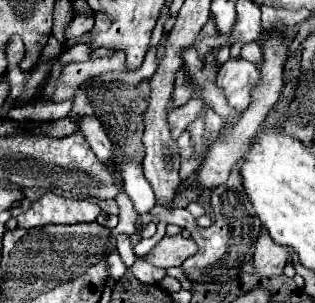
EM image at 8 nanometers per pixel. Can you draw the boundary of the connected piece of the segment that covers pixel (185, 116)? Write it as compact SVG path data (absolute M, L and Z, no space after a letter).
M196 94L184 106L170 110L167 120L171 126L171 134L176 134L177 139L186 130L187 124L199 116L202 109L201 96Z

